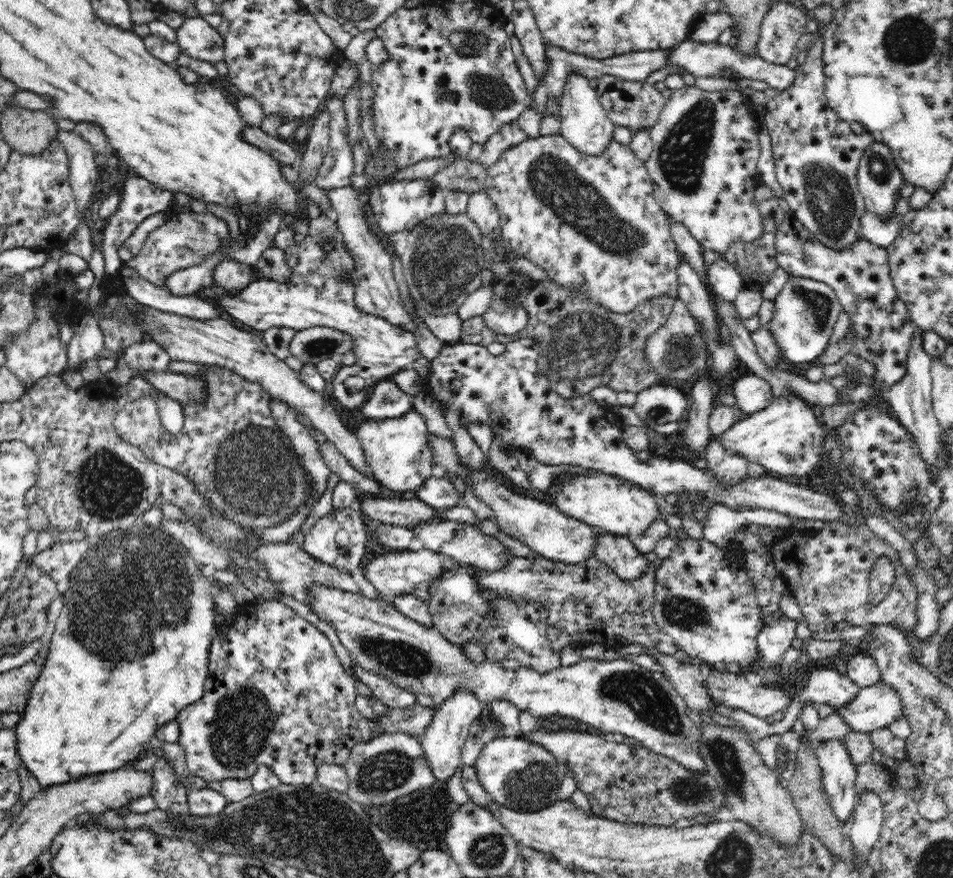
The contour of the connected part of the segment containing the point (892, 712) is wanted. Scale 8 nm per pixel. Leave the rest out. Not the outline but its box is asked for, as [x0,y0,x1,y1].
[840,680,905,733]

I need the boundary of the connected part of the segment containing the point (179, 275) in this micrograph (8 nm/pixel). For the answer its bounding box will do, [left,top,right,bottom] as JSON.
[160,251,222,296]

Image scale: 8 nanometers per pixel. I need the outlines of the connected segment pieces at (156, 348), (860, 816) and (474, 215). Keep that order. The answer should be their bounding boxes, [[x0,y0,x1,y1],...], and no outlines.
[[121,341,172,372],[847,793,884,859],[466,190,500,236]]

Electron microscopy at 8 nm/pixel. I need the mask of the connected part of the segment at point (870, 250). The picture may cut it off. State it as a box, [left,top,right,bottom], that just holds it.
[775,212,920,390]

